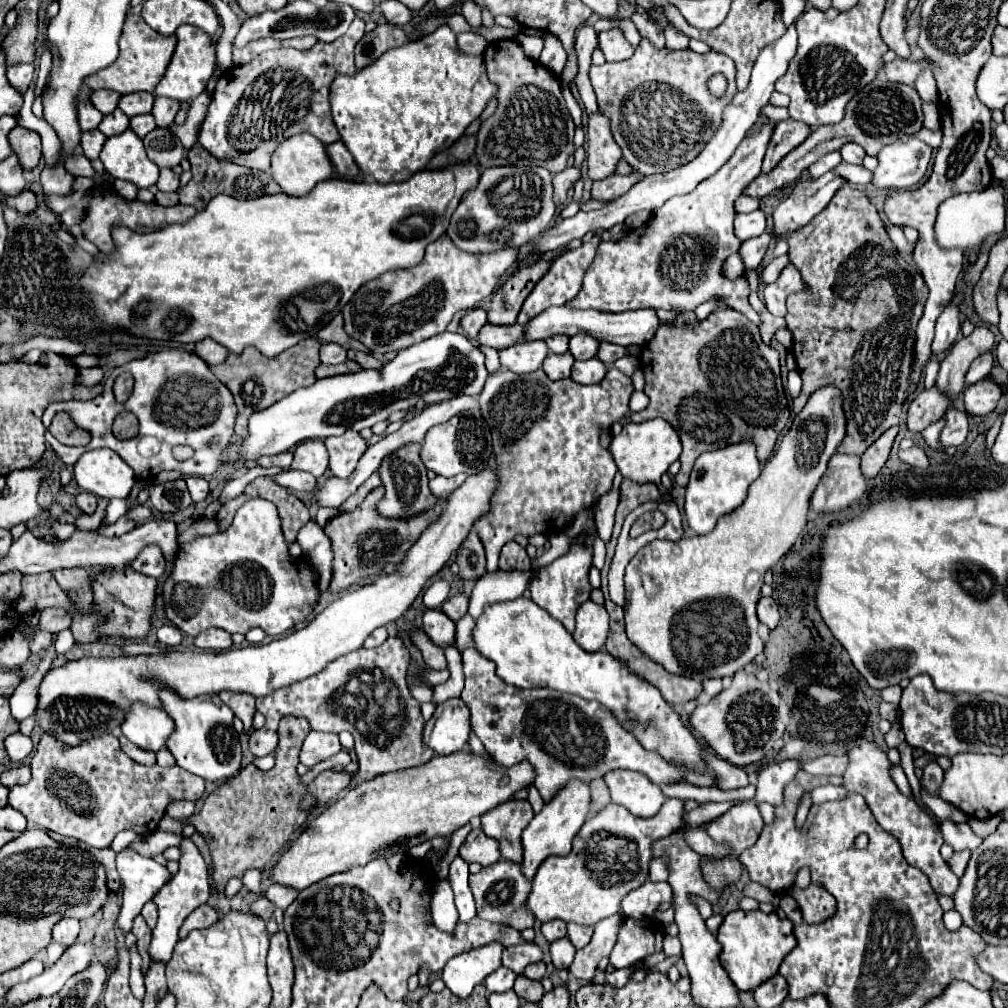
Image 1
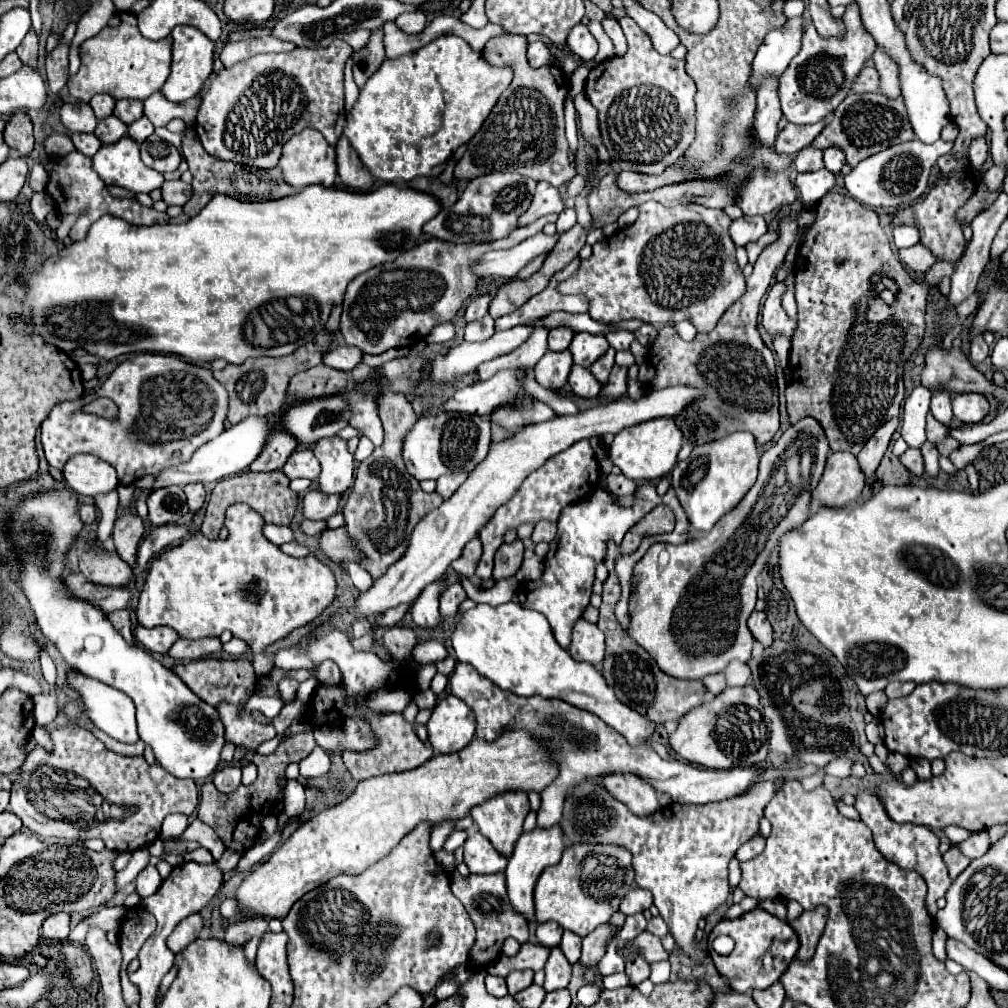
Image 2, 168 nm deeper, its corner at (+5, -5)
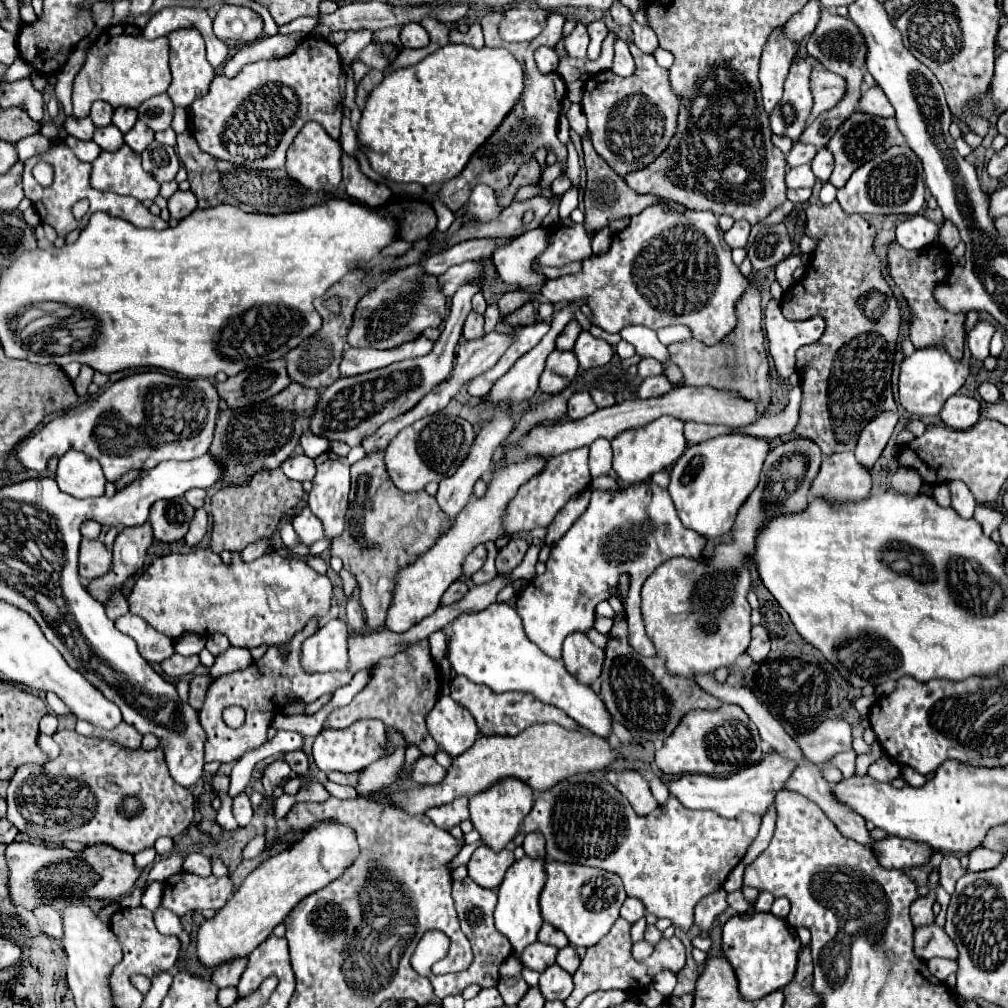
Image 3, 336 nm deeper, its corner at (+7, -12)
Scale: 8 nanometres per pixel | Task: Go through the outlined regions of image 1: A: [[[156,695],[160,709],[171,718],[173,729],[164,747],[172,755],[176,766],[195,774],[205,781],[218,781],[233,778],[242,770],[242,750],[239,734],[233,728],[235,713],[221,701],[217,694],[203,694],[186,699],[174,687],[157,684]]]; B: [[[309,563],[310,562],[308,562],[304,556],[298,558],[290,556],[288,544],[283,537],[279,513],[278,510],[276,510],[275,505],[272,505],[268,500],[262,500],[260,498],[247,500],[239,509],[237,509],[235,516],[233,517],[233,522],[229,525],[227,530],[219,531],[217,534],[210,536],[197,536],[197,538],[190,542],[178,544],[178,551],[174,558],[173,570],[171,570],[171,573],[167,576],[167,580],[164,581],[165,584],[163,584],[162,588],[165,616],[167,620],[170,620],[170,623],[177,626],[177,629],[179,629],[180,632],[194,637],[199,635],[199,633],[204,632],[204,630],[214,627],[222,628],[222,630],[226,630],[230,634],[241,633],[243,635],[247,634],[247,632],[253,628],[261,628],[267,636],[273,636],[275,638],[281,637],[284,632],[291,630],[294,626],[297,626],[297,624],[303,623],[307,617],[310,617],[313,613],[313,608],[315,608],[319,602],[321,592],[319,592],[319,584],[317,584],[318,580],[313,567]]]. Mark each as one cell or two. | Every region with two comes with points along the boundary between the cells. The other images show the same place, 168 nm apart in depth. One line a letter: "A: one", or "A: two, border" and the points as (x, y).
A: one
B: one

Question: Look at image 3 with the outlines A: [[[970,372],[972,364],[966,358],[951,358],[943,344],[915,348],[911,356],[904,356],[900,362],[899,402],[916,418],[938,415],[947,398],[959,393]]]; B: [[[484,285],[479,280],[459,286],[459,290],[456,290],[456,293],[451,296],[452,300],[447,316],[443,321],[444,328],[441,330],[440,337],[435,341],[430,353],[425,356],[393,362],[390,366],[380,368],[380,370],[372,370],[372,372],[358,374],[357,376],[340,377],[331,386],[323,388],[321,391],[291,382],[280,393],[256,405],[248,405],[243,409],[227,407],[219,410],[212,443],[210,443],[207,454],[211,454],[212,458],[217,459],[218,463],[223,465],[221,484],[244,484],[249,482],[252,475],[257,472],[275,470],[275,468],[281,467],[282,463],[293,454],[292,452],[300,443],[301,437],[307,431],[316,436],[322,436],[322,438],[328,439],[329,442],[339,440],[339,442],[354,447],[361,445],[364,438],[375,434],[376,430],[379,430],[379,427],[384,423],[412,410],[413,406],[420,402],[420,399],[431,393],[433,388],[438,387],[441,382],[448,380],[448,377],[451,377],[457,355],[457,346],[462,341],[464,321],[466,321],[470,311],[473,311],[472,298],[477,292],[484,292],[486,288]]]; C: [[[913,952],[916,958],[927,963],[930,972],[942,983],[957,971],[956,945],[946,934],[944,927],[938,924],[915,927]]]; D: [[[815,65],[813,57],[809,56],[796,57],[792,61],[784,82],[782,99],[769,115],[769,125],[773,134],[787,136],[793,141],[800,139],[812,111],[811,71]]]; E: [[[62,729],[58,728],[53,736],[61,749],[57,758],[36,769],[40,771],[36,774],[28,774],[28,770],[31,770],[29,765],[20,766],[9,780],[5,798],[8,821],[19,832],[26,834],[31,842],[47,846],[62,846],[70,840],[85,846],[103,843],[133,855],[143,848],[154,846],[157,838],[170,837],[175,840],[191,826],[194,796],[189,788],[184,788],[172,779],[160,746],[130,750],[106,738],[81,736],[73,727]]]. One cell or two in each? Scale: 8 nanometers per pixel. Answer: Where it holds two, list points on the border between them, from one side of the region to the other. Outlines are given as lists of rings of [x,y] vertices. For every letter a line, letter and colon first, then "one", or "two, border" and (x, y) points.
A: one
B: two, border (319, 391), (319, 397), (308, 426), (309, 430)
C: two, border (954, 960), (936, 956), (925, 961)
D: one
E: one

